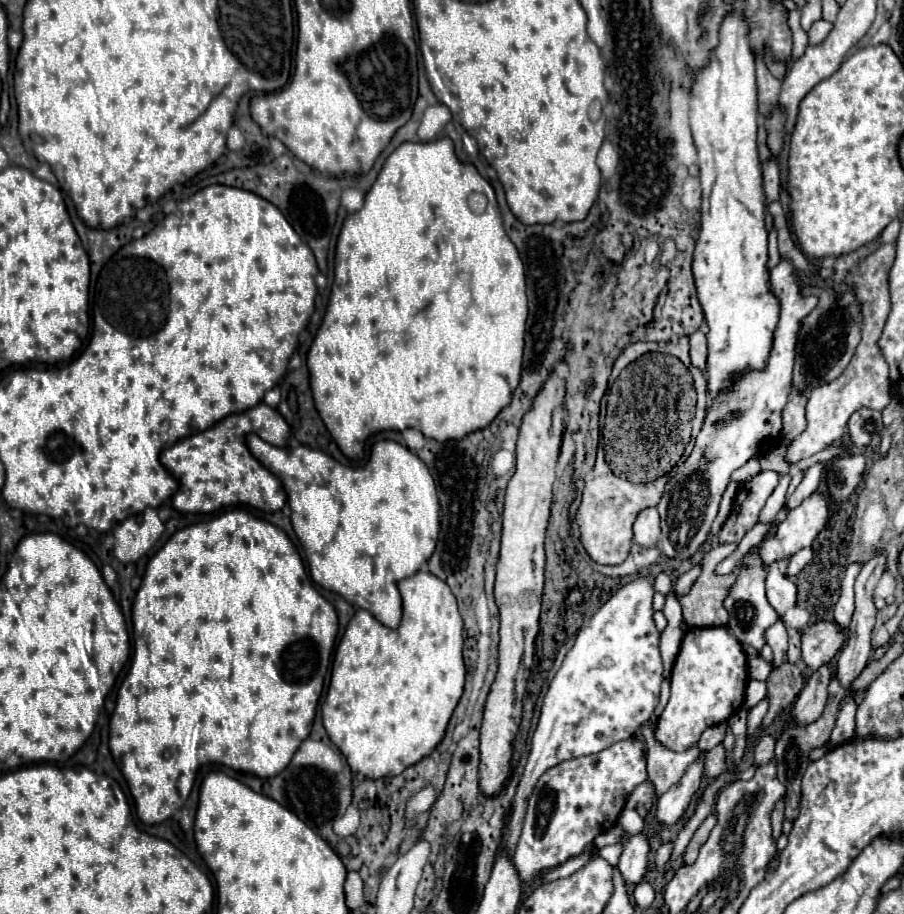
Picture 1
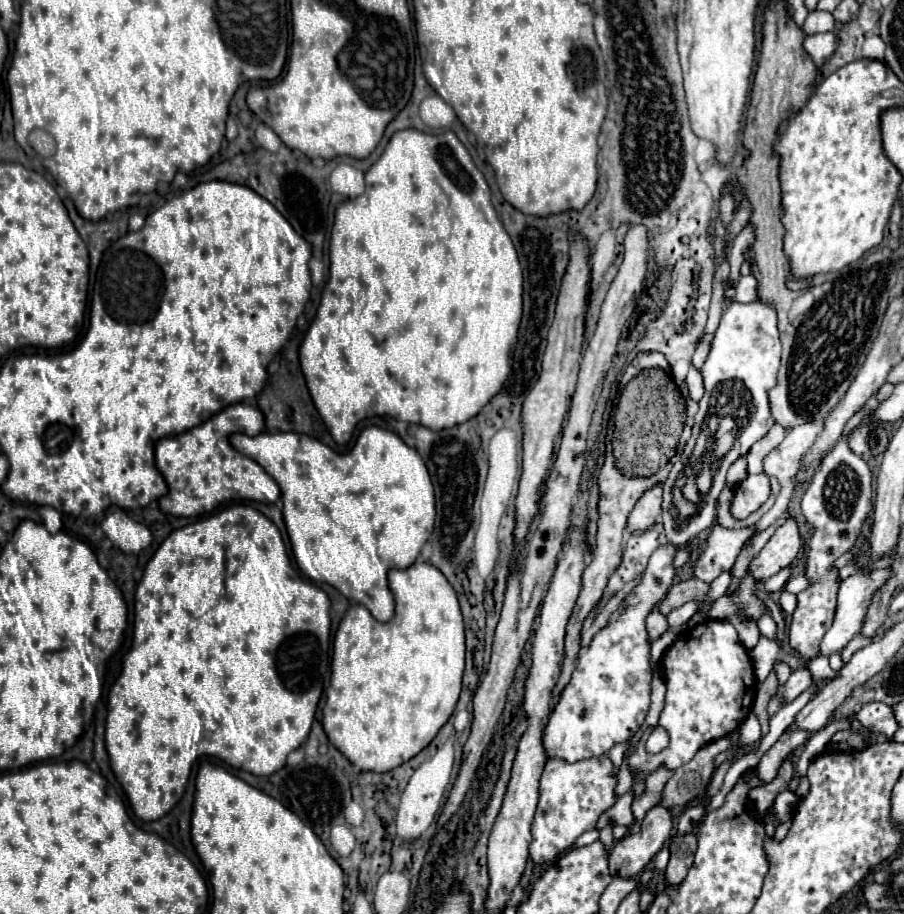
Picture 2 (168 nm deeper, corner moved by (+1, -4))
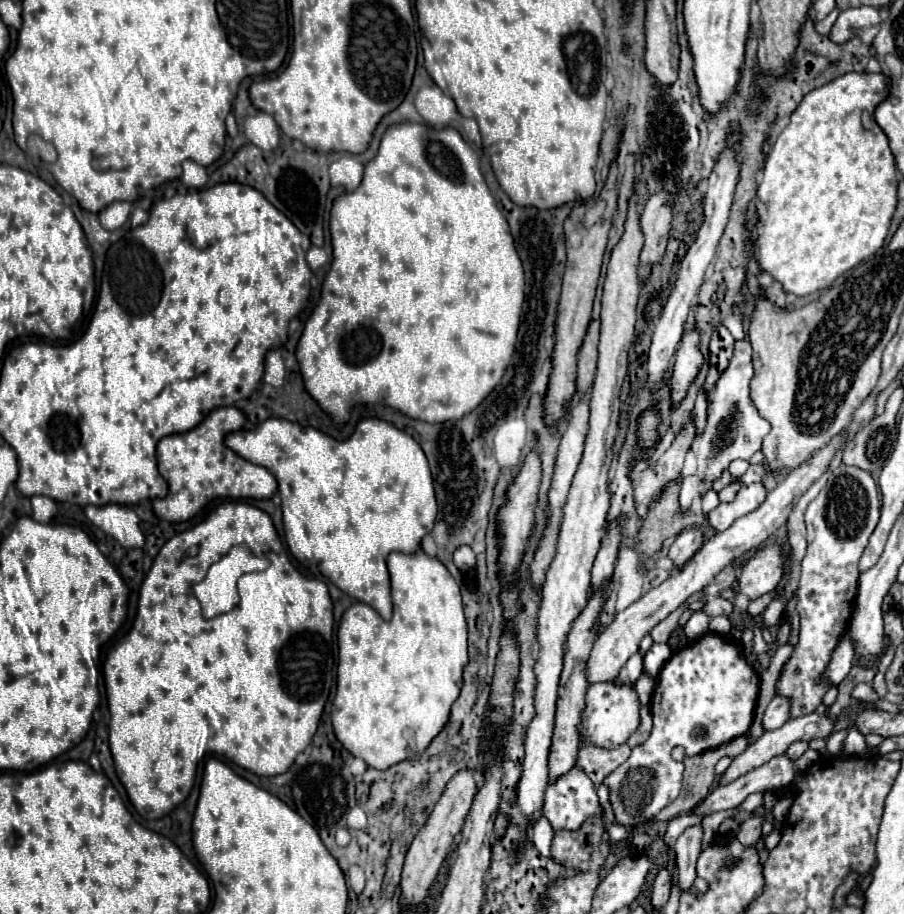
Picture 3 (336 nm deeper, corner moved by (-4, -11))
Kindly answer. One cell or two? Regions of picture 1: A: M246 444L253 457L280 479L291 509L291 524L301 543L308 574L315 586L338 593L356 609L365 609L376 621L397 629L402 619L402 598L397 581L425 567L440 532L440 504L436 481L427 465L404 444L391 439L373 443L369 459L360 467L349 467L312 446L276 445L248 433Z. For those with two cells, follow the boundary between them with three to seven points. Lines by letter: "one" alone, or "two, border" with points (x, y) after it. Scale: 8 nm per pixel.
A: one

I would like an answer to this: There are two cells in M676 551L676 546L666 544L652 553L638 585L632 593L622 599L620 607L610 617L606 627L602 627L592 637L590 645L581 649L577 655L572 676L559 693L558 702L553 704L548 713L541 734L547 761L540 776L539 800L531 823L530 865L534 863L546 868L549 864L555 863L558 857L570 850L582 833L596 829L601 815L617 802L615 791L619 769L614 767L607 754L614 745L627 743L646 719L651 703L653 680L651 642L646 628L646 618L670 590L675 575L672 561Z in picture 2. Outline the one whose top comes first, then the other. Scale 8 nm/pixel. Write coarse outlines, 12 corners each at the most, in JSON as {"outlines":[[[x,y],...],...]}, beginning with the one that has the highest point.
{"outlines":[[[652,553],[577,655],[542,728],[546,759],[608,754],[642,727],[646,618],[675,575]],[[607,754],[548,759],[530,865],[548,867],[617,802]]]}

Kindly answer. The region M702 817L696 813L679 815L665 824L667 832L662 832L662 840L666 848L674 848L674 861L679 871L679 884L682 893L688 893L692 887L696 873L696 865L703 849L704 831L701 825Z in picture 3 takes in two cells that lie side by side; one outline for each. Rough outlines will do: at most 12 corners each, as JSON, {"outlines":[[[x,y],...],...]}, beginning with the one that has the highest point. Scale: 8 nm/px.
{"outlines":[[[685,813],[668,821],[661,835],[674,848],[683,831],[700,824],[699,814]],[[689,826],[674,846],[674,861],[682,893],[695,877],[704,831]]]}

